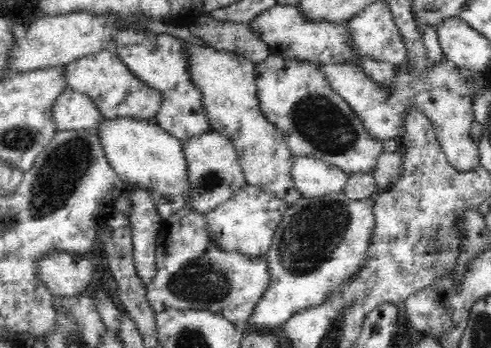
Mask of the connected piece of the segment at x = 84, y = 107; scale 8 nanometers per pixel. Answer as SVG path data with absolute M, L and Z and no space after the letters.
M67 87L59 92L50 109L50 120L56 132L95 128L101 118L89 96Z

